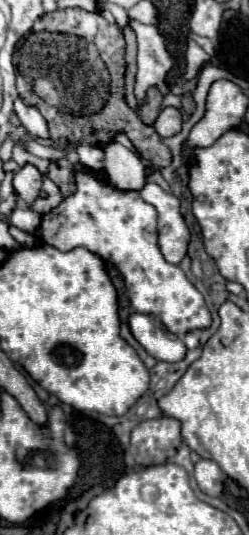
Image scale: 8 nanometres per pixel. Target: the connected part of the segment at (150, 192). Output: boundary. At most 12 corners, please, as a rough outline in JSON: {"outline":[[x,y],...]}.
{"outline":[[155,183],[141,197],[159,213],[159,245],[181,263],[191,239],[181,201]]}

